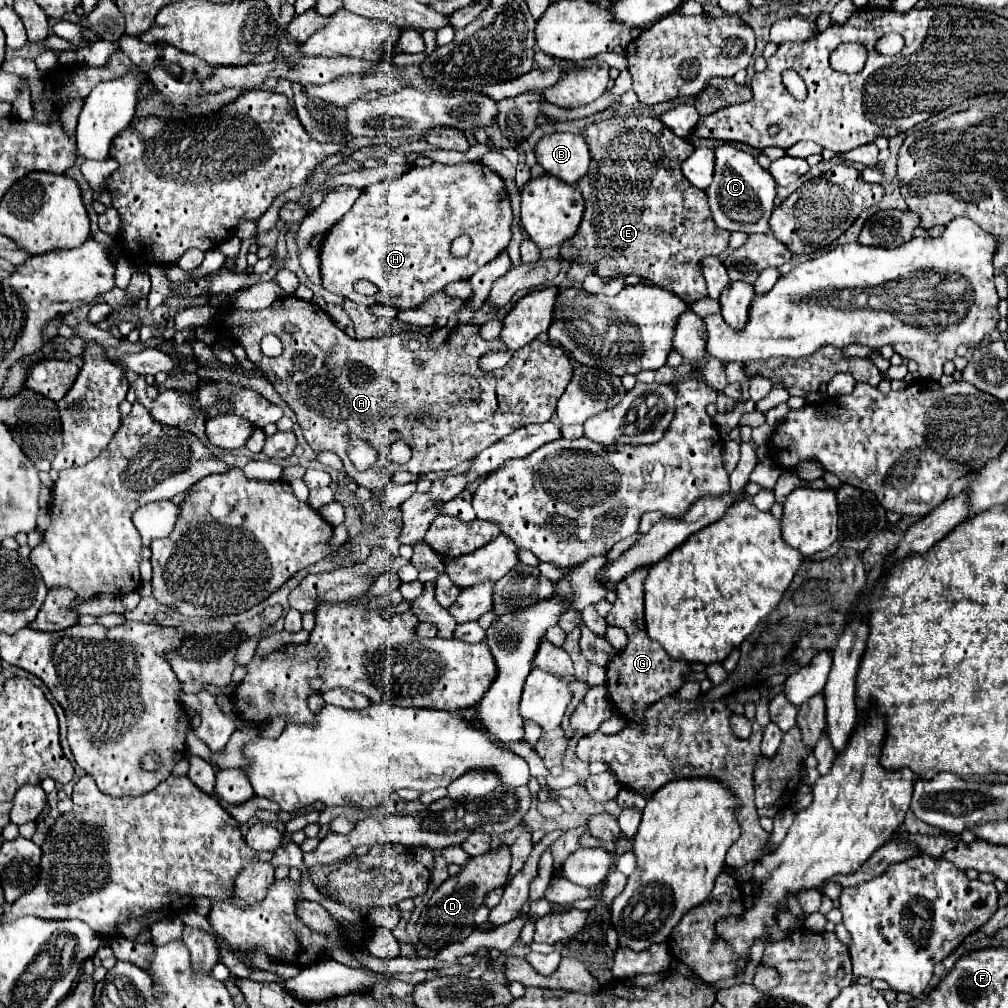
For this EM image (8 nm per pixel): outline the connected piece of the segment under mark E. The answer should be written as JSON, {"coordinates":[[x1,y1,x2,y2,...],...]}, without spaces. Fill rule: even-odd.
{"coordinates":[[649,115,599,121,589,125,583,131,583,137,591,151,591,163,589,173,577,181,577,187,585,199,585,215,577,235,567,241,567,245,575,249,575,257,571,259,597,265,595,271,601,279,639,275,657,287,677,293,689,305,707,297,705,279,701,275,701,259,727,251,731,233,721,231,713,223,705,191,685,183,685,175,681,175,681,163,693,153,695,147,687,139,673,135,673,131,669,131,669,127,665,127,657,117]]}

